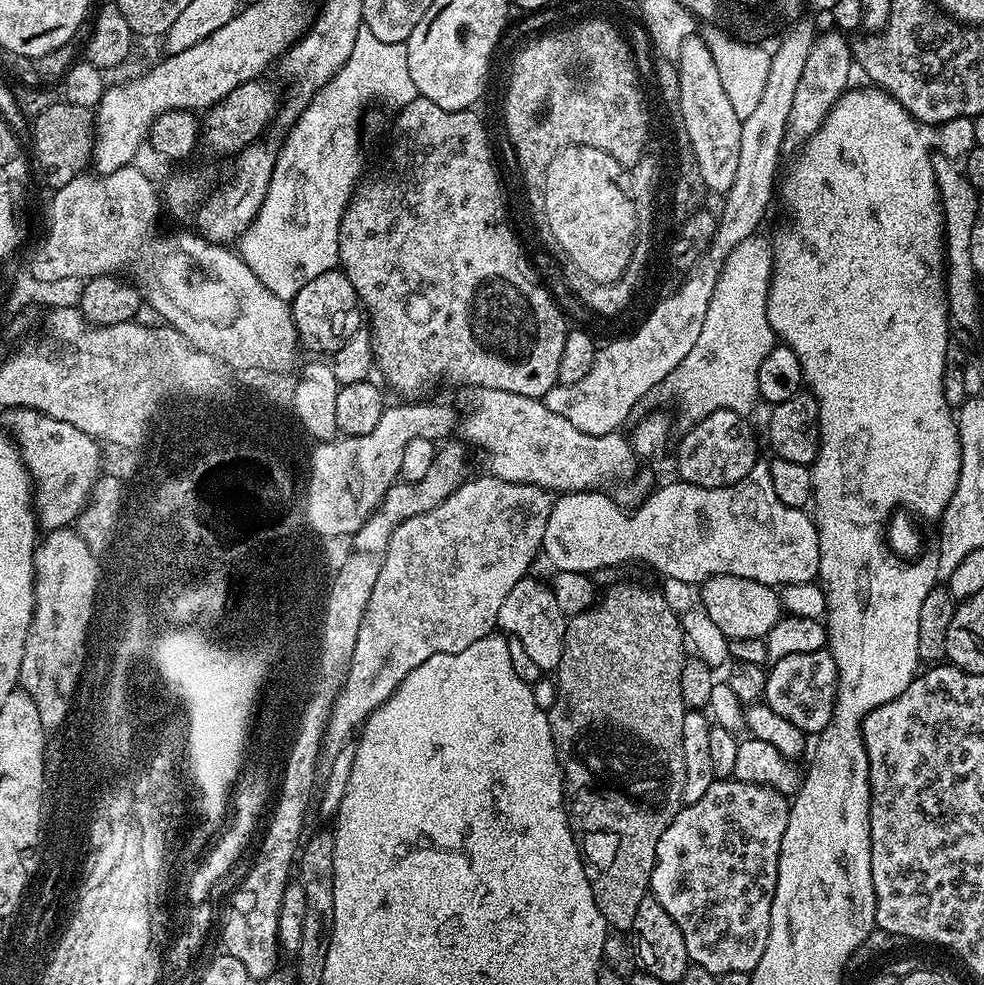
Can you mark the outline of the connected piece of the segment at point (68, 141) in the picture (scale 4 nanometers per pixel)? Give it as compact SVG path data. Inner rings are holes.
M59 102L48 110L38 114L31 121L32 152L36 155L34 164L40 167L49 189L55 190L73 182L77 177L83 177L84 167L93 163L93 152L96 142L96 117L93 109L86 106L74 106L67 102Z

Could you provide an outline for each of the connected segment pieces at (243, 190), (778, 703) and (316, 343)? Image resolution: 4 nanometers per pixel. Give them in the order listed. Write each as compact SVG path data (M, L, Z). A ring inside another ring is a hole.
M257 142L248 145L238 153L240 160L236 164L236 173L232 176L232 184L225 186L221 192L215 194L203 203L195 215L196 224L200 227L199 235L213 244L227 245L235 241L252 224L258 214L262 202L266 198L266 190L270 186L272 171L276 165L277 145Z
M831 652L789 654L775 661L767 673L763 703L768 704L774 714L782 714L785 724L792 724L805 734L818 734L832 720L838 670Z
M343 270L318 274L318 278L306 282L306 286L298 290L298 294L290 303L299 343L312 352L321 348L322 351L328 352L327 354L339 353L347 345L349 338L361 331L362 301Z

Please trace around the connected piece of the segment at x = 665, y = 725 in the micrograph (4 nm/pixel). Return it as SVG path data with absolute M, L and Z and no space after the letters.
M616 584L608 593L603 593L602 599L598 606L587 608L579 615L571 617L568 620L568 629L564 635L564 653L562 654L562 662L556 667L554 679L556 679L556 701L553 702L552 708L547 709L548 721L550 722L550 734L554 738L554 746L556 747L556 757L560 759L560 771L564 774L564 795L566 797L566 807L568 809L568 823L572 826L572 834L576 838L576 843L580 846L580 855L584 858L584 869L588 875L590 882L590 890L594 890L594 902L598 906L598 910L602 910L602 918L606 918L609 929L615 930L617 933L624 934L631 929L634 922L634 914L638 914L638 906L642 906L642 898L650 895L650 885L652 883L652 871L656 865L656 851L658 850L658 842L662 838L662 834L666 834L666 826L670 826L670 822L674 822L674 818L680 813L680 809L684 804L684 787L686 786L686 758L682 754L682 722L684 721L685 706L682 698L682 666L686 659L686 639L681 624L681 617L678 612L668 605L668 600L660 592L655 592L652 588L647 588L644 584Z

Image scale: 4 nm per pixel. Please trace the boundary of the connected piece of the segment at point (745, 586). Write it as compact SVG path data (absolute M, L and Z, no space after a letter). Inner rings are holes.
M712 576L704 581L699 592L699 603L704 604L711 621L729 641L767 637L768 632L782 617L781 597L771 584L737 576Z

